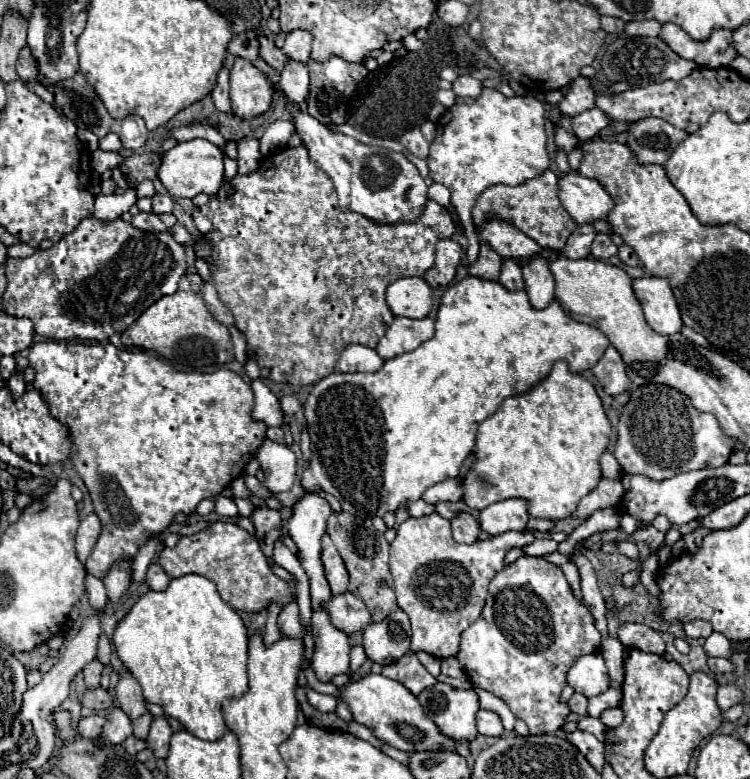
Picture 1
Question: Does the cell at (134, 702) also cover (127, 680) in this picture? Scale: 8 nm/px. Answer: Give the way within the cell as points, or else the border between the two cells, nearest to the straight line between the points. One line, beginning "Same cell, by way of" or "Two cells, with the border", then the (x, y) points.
Same cell, by way of (129, 691)

